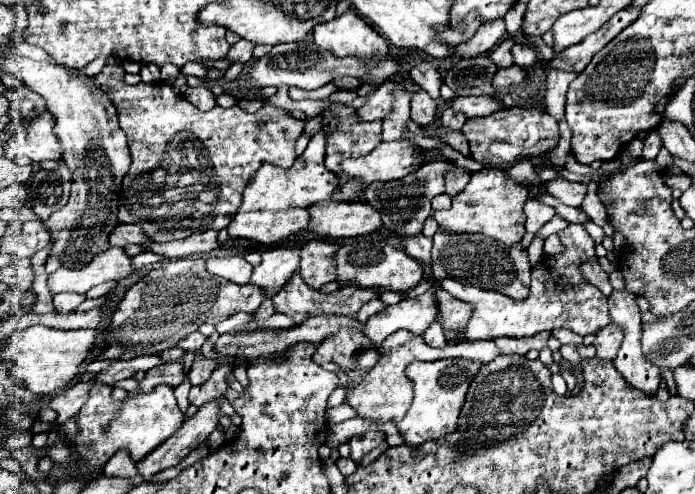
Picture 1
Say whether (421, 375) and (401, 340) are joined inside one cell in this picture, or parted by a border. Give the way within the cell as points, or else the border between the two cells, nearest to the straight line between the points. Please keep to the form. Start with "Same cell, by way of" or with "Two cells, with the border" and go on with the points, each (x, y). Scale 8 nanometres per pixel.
Two cells, with the border (396, 423), (404, 418), (413, 401), (413, 381), (408, 376), (408, 368), (414, 361), (430, 362), (461, 357), (473, 359), (482, 364)

